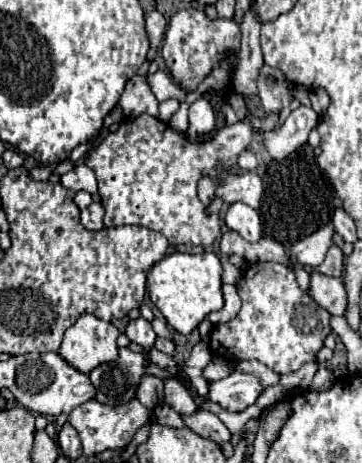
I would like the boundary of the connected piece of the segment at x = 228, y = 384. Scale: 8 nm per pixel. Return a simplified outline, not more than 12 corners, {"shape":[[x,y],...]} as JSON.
{"shape":[[233,371],[209,383],[207,399],[227,411],[245,411],[263,387]]}

